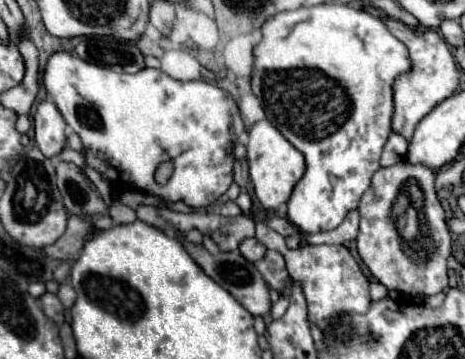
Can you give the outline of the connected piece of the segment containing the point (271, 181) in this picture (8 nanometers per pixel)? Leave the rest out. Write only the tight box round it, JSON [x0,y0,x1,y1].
[247,120,305,210]

